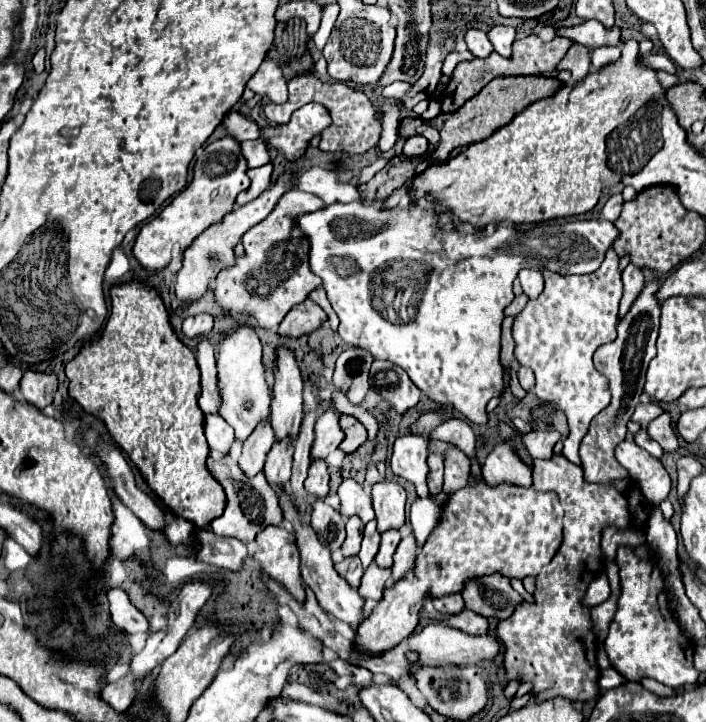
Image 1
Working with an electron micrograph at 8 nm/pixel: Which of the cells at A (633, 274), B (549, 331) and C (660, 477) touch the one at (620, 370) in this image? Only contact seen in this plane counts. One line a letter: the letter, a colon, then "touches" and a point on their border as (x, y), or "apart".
A: touches (633, 301)
B: touches (608, 385)
C: touches (619, 461)

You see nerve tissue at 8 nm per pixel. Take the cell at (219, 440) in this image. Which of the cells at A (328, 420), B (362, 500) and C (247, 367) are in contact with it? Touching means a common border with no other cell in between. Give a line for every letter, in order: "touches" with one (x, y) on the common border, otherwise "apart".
A: apart
B: apart
C: touches (228, 423)

